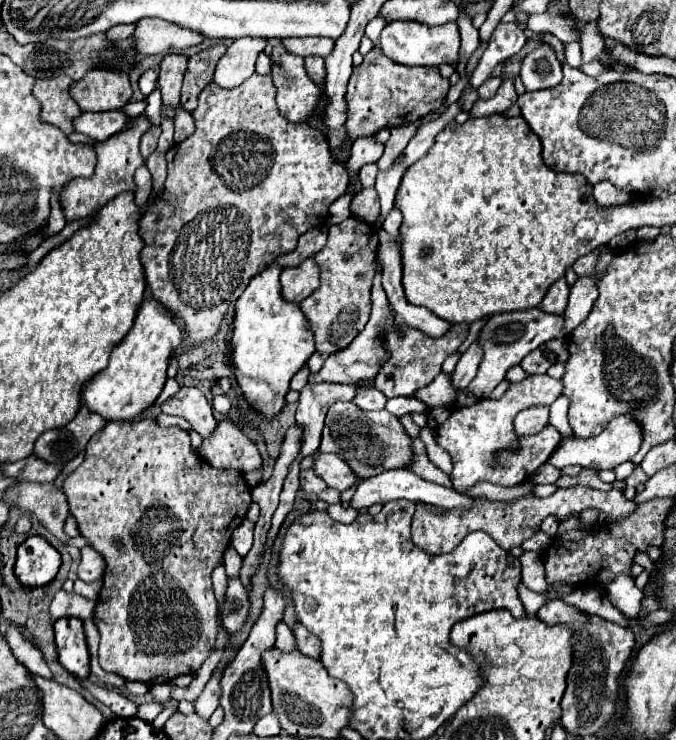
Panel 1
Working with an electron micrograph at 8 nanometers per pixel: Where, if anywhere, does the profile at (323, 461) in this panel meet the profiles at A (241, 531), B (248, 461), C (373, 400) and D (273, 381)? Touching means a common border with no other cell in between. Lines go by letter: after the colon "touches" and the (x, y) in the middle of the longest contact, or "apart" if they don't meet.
A: apart
B: apart
C: apart
D: apart

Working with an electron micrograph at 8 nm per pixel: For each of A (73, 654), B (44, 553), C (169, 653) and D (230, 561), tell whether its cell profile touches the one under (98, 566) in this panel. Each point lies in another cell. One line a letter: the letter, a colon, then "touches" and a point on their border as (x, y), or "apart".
A: apart
B: apart
C: touches (104, 559)
D: apart

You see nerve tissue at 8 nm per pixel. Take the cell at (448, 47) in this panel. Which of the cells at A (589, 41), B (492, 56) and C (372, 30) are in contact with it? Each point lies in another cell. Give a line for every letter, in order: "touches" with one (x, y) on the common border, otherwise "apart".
A: apart
B: apart
C: touches (381, 33)

